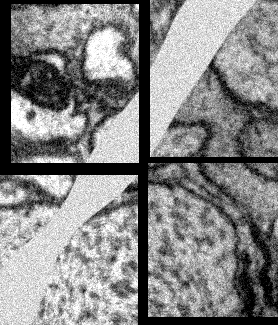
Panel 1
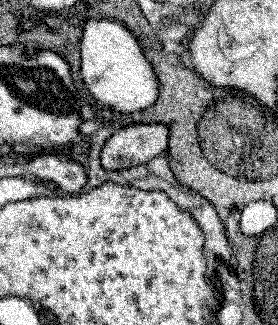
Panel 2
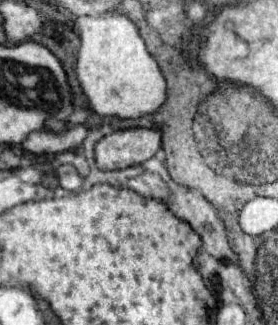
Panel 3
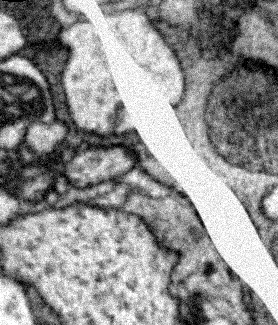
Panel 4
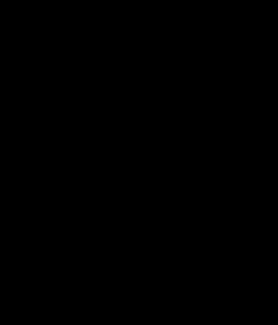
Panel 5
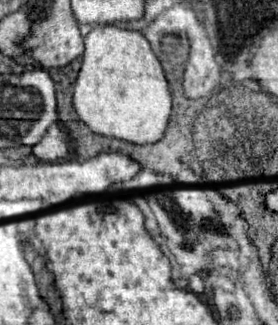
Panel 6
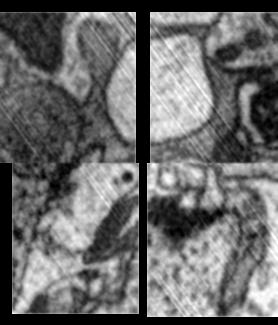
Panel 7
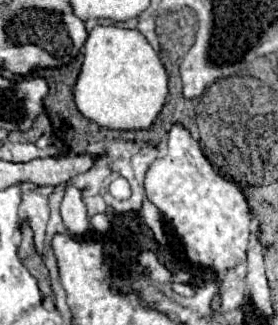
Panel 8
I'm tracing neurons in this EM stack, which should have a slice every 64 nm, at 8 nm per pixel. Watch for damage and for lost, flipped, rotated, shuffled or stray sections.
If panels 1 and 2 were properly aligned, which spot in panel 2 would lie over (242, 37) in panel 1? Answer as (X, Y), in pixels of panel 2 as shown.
(209, 30)

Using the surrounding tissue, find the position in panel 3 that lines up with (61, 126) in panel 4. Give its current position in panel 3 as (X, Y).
(74, 116)

